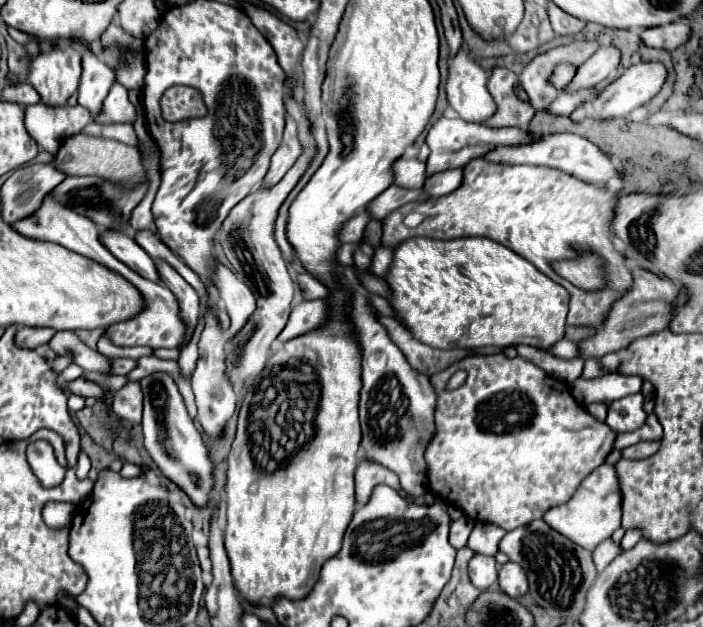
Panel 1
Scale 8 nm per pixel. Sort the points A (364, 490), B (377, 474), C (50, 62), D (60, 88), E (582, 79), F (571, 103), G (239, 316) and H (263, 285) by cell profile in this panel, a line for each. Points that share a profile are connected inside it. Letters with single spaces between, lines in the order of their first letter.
A B
C D
E
F
G
H

